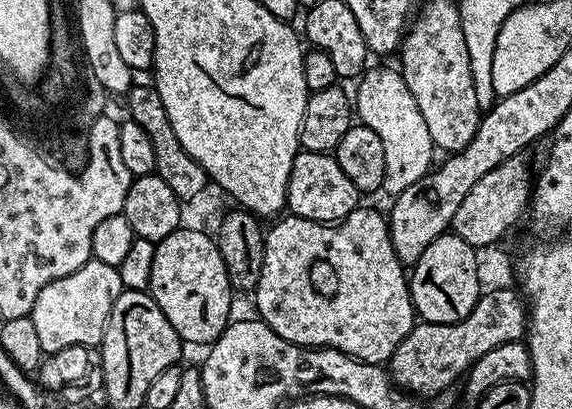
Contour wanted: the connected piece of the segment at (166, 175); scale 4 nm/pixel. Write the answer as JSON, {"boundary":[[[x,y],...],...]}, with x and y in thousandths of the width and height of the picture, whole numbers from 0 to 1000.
{"boundary":[[[231,208],[224,218],[220,247],[224,247],[222,286],[234,303],[243,303],[255,323],[255,333],[262,333],[262,352],[269,362],[271,423],[283,440],[290,440],[297,469],[304,469],[308,484],[320,489],[344,477],[357,455],[365,452],[367,438],[362,421],[353,411],[353,401],[346,401],[346,391],[339,391],[339,381],[332,381],[332,372],[325,372],[325,362],[318,362],[311,333],[304,333],[297,284],[290,284],[290,264],[283,264],[283,235],[276,235],[271,208]]]}

